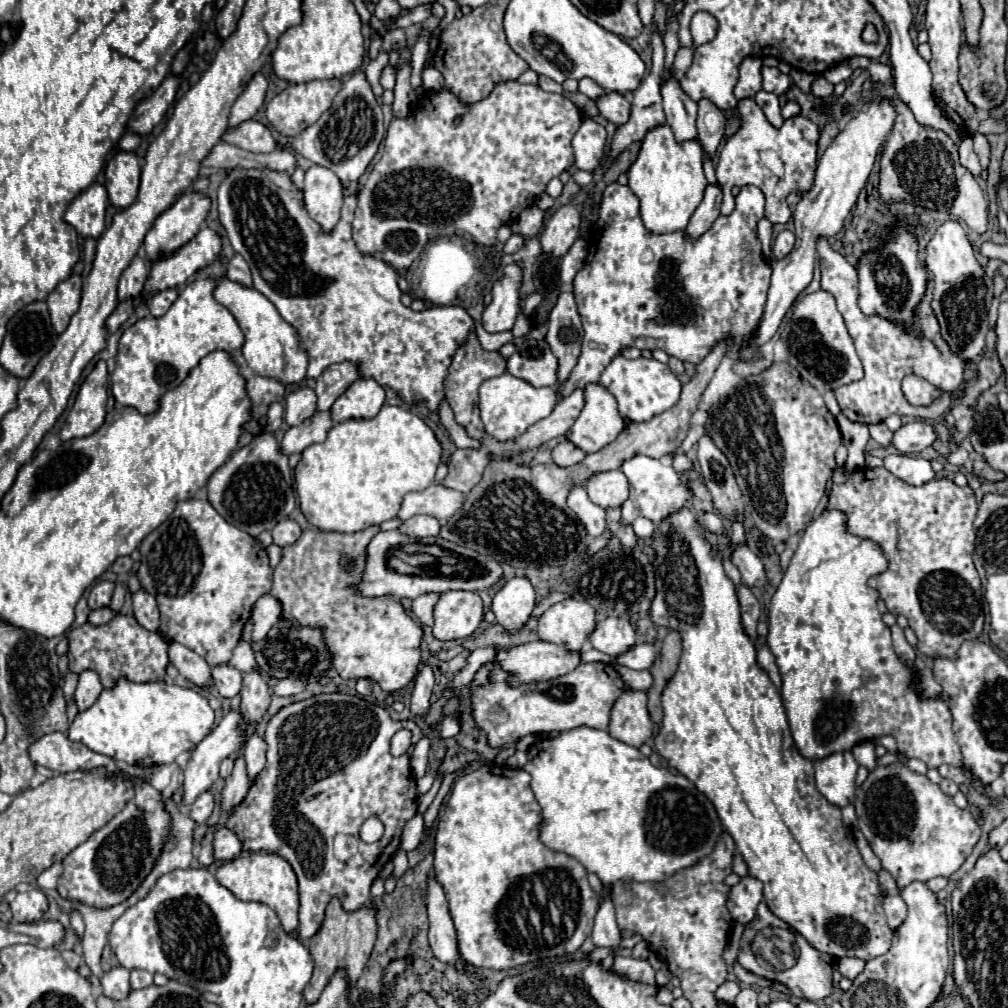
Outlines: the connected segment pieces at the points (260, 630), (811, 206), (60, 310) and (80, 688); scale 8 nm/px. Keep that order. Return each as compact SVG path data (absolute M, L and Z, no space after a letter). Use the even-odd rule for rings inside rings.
M264 594L262 598L258 598L258 602L254 604L254 610L252 610L252 622L254 622L252 642L266 638L268 630L280 620L280 616L282 616L280 602L272 594Z
M874 98L870 102L868 112L858 112L846 124L846 128L834 138L834 142L826 148L826 152L820 156L812 188L802 196L802 200L796 206L796 212L794 212L796 246L784 260L776 260L772 264L772 280L770 280L770 288L768 288L764 316L762 316L760 324L756 326L756 332L752 332L752 336L748 336L742 342L740 350L756 350L762 344L766 344L776 334L784 314L790 310L790 306L794 304L798 294L812 282L812 272L814 272L814 264L816 264L816 242L820 238L836 236L840 232L840 228L844 226L846 216L854 208L858 194L864 188L864 184L874 168L880 146L884 144L886 136L892 130L894 118L896 118L896 112L894 112L890 100Z
M72 274L68 280L60 282L54 292L48 294L46 304L52 316L52 326L56 334L64 332L68 326L68 320L80 306L80 292L82 292L82 278L78 274Z
M84 670L78 678L78 686L76 686L76 704L82 710L88 710L100 696L100 692L104 690L104 686L100 684L100 676L98 672L92 672L92 670Z

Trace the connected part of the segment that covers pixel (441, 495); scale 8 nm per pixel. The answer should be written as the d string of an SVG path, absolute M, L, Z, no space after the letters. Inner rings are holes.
M440 484L428 486L424 492L410 492L404 496L398 518L408 520L416 514L428 514L438 520L446 520L454 516L464 504L464 494L452 488L444 488Z

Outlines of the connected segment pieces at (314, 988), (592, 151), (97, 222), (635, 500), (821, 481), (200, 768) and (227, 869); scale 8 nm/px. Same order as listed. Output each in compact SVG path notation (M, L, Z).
M332 898L328 908L326 908L326 918L324 918L322 928L310 940L314 942L314 946L312 946L314 974L312 974L312 980L308 982L308 986L304 990L304 998L306 998L306 1002L312 1004L322 994L324 986L330 980L330 974L334 974L336 968L344 968L348 972L350 984L356 984L356 980L360 978L360 974L362 974L362 970L370 958L374 940L376 940L376 906L368 904L368 906L362 906L360 910L346 912L342 908L340 900Z
M586 118L580 130L572 138L572 148L576 154L576 168L592 172L606 152L606 130L602 124Z
M94 182L70 202L64 220L72 224L82 238L100 238L104 232L106 200L106 188Z
M636 454L628 460L624 460L624 464L620 464L620 470L626 474L628 484L630 484L630 496L622 504L622 522L624 524L632 524L638 516L644 516L652 522L662 522L670 514L676 514L678 510L686 508L694 496L692 490L680 480L680 474L672 468L672 464L666 458L656 460L656 458L644 456L644 454Z
M786 360L774 362L762 374L744 378L726 396L722 396L720 402L708 410L708 422L704 428L716 448L720 448L728 458L736 482L752 506L750 514L754 526L764 536L786 542L792 534L798 534L808 526L822 496L826 494L826 482L836 468L834 454L842 442L836 418L828 412L824 398L816 388L802 382Z
M228 712L220 724L216 724L212 728L212 732L208 736L204 736L204 740L200 740L200 744L196 744L186 768L184 768L184 782L182 782L182 804L180 806L190 806L202 792L206 792L216 780L218 780L218 768L220 762L224 758L228 758L230 754L234 754L236 750L240 750L242 742L246 742L246 736L240 730L240 722L242 716L240 712Z
M242 854L238 856L236 860L230 860L226 864L222 864L218 870L216 870L216 880L226 886L236 898L240 900L256 900L256 902L262 902L266 906L270 906L280 922L282 922L282 928L292 934L298 926L298 882L296 882L296 874L292 870L292 866L278 854Z

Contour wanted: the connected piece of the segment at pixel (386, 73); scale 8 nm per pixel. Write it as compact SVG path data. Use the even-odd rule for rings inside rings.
M386 66L382 70L382 78L380 78L380 84L384 90L392 90L394 88L394 82L396 82L396 68L390 68Z

